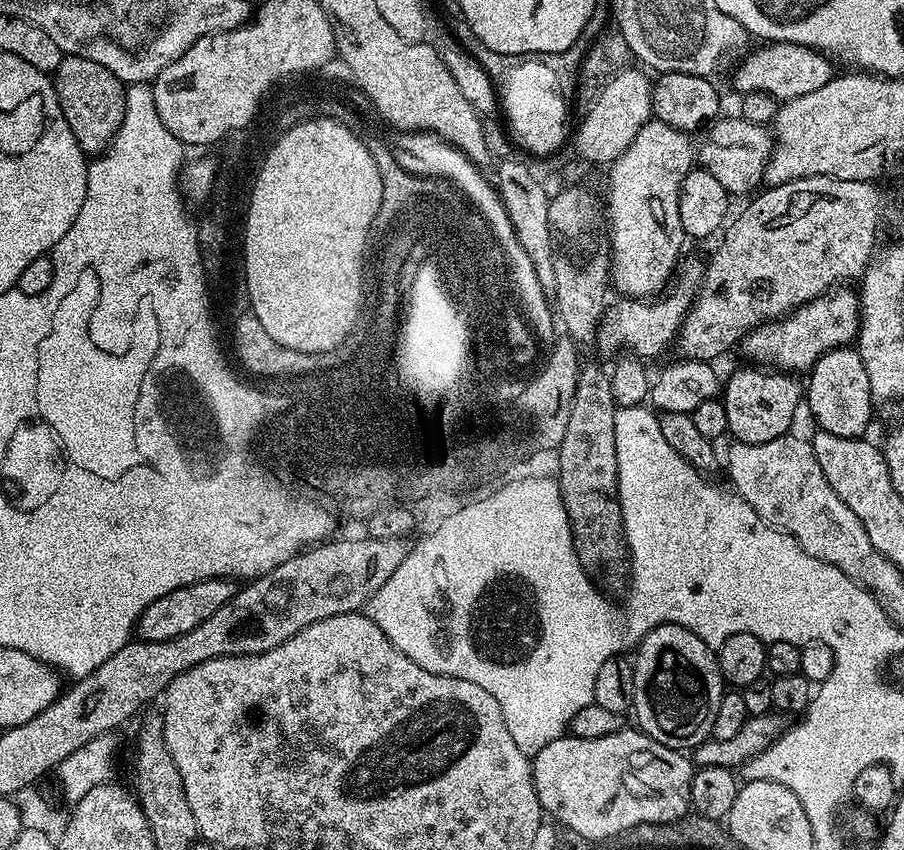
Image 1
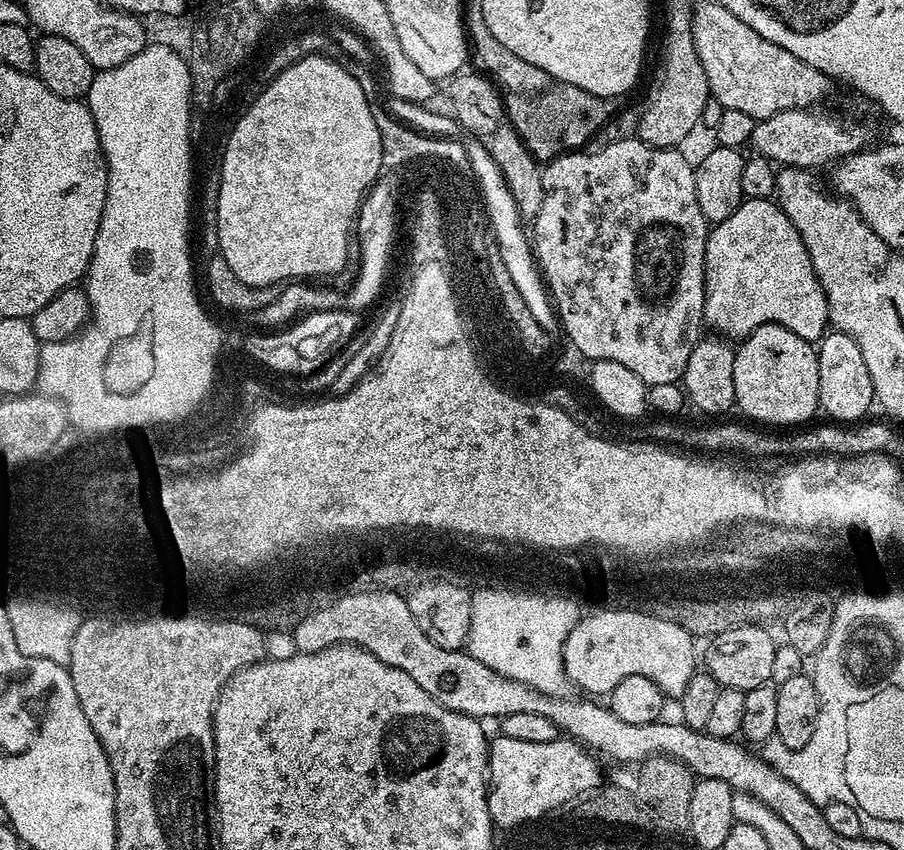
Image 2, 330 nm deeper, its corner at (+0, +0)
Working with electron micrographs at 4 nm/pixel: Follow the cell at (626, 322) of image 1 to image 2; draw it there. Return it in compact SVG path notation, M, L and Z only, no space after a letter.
M745 199L730 218L709 231L704 263L704 324L732 342L743 340L763 324L781 324L809 342L825 335L830 321L824 291L794 222L786 218L775 199Z

